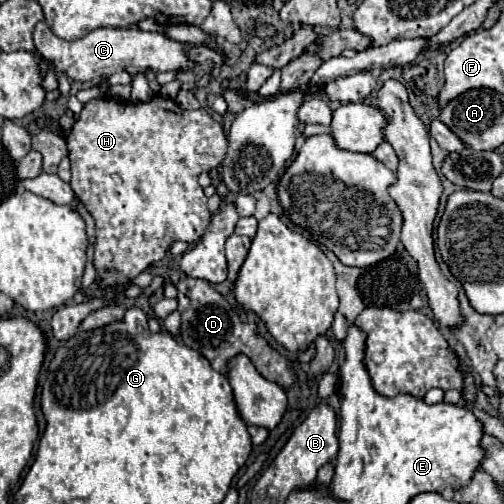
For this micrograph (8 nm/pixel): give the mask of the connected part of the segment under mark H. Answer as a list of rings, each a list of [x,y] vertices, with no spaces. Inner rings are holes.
[[[100,96],[100,98],[92,98],[90,102],[84,104],[84,108],[82,108],[76,124],[72,126],[66,142],[68,142],[68,158],[70,158],[70,164],[72,164],[72,182],[70,182],[70,186],[72,186],[74,194],[84,202],[84,206],[88,208],[88,212],[96,220],[94,268],[96,268],[96,276],[98,276],[102,288],[110,288],[110,286],[118,286],[118,284],[130,286],[132,280],[140,272],[144,272],[154,262],[162,260],[176,240],[184,240],[184,242],[190,242],[190,244],[200,240],[206,226],[210,224],[210,212],[208,212],[208,206],[206,206],[206,194],[204,194],[202,186],[198,184],[198,176],[202,172],[208,172],[208,170],[216,168],[222,162],[222,158],[226,156],[226,136],[222,132],[222,126],[216,120],[212,120],[206,110],[202,110],[202,108],[182,110],[176,100],[164,98],[164,96],[152,96],[148,102],[118,102],[110,96]]]

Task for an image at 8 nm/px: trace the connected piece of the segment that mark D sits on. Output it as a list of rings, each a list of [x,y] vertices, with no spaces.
[[[182,278],[180,280],[180,284],[178,284],[178,312],[182,314],[182,332],[180,332],[182,342],[188,348],[202,354],[210,362],[210,366],[214,370],[218,370],[220,374],[226,374],[228,360],[242,352],[254,362],[256,370],[266,380],[272,380],[284,388],[288,388],[296,382],[290,360],[284,358],[278,350],[270,348],[268,342],[256,334],[256,324],[240,322],[238,314],[228,304],[228,300],[222,294],[218,294],[206,280],[198,280],[198,278]]]

